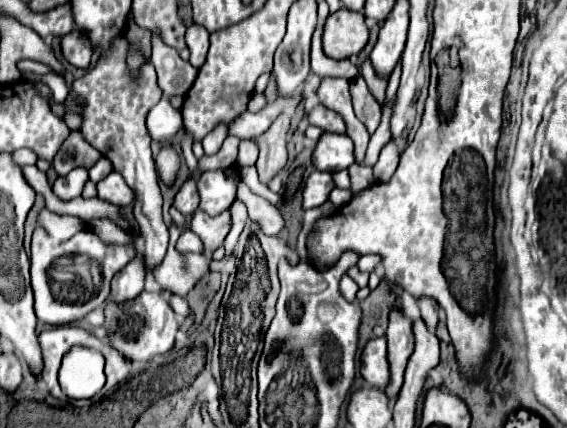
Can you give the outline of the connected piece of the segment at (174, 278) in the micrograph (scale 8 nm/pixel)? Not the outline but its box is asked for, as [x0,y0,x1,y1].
[155,226,209,296]

